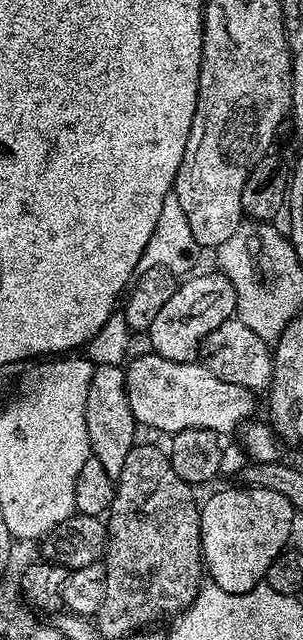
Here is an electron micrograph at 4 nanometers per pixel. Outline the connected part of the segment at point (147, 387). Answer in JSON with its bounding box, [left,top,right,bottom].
[124,352,256,436]

